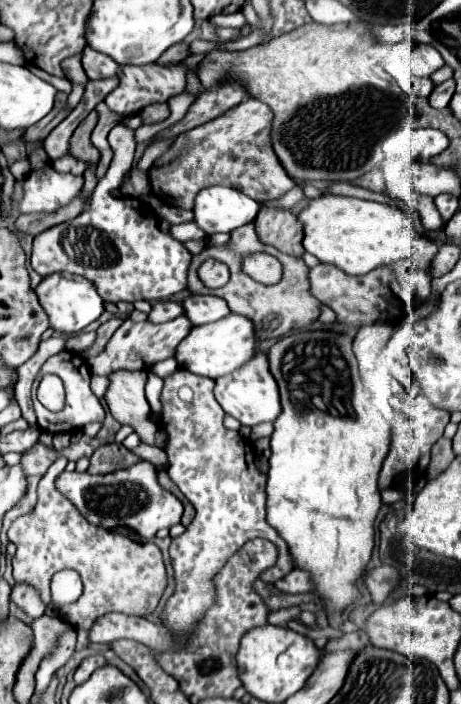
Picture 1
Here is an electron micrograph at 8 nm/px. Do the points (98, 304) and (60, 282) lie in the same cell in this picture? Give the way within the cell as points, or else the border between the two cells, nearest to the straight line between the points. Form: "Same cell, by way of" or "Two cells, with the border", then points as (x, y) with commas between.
Same cell, by way of (78, 301)

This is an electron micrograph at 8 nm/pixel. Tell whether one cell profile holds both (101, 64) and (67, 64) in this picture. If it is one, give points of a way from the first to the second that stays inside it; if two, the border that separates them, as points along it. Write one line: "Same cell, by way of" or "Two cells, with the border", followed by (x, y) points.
Two cells, with the border (82, 54), (81, 62), (89, 80)

